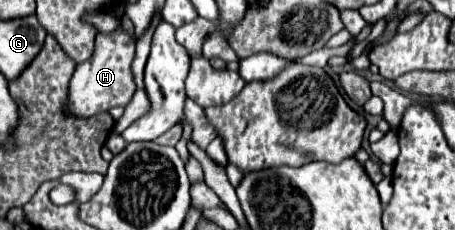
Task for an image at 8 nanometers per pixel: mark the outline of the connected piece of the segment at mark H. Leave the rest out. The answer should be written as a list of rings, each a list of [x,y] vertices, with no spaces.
[[[122,28],[112,34],[100,32],[92,58],[88,62],[78,64],[70,80],[72,112],[78,116],[94,116],[98,112],[108,112],[110,108],[116,106],[128,106],[128,102],[136,92],[136,84],[132,76],[134,52],[136,52],[136,44]]]

